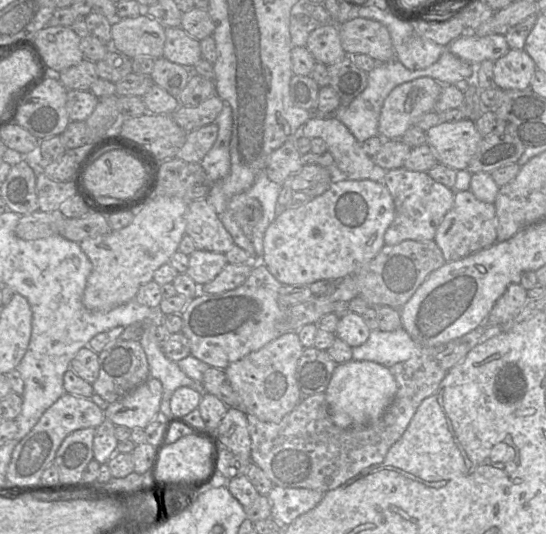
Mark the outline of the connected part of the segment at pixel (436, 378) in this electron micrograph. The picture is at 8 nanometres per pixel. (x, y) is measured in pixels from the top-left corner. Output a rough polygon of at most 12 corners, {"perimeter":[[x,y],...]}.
{"perimeter":[[389,367],[395,398],[343,429],[324,393],[279,422],[246,414],[250,459],[276,486],[326,493],[381,463],[448,370]]}

